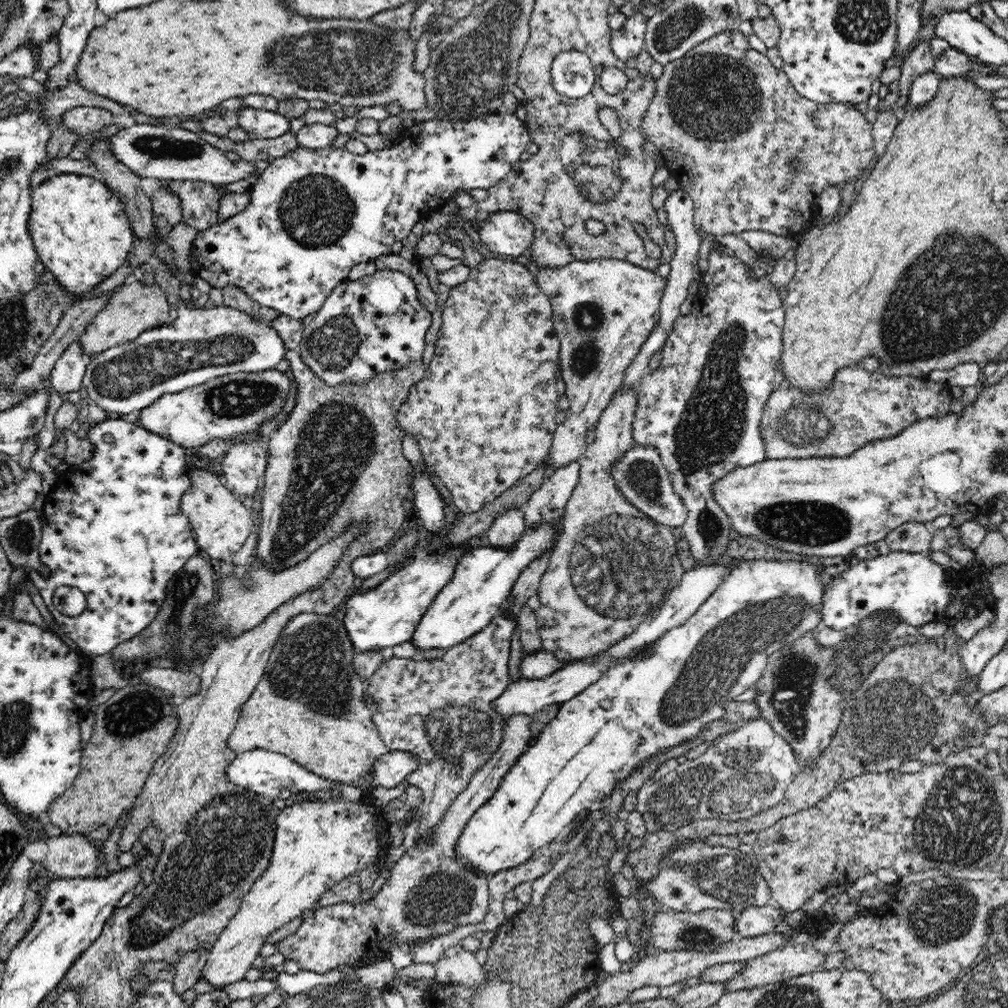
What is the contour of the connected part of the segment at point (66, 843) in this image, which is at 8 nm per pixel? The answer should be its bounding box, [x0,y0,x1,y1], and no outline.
[43,834,105,878]

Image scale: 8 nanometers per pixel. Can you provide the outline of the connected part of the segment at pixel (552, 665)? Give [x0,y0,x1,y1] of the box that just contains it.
[518,649,567,680]

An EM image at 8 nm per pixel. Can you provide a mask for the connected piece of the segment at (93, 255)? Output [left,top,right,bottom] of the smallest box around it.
[28,175,135,294]

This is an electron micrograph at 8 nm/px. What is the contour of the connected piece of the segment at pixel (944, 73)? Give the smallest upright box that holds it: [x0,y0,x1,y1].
[934,46,997,78]

